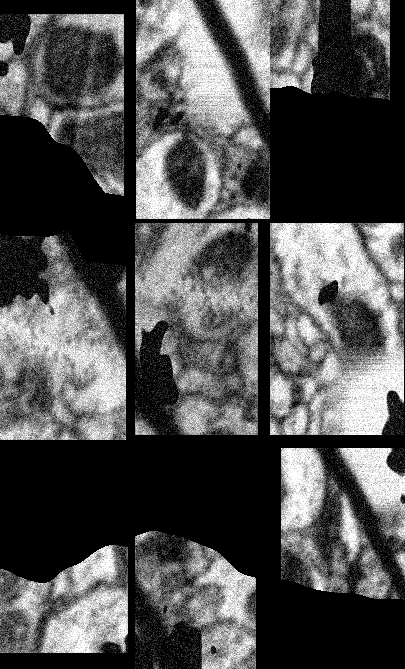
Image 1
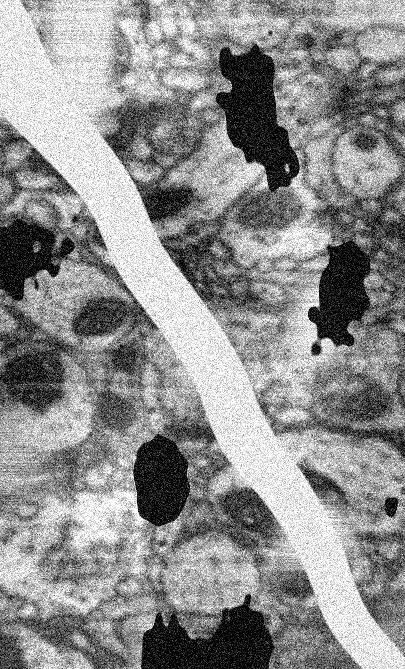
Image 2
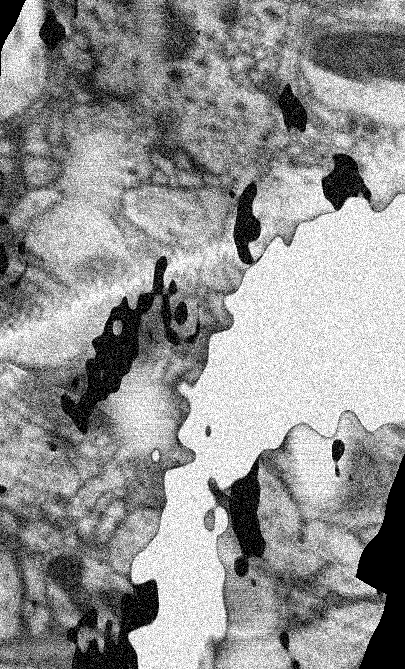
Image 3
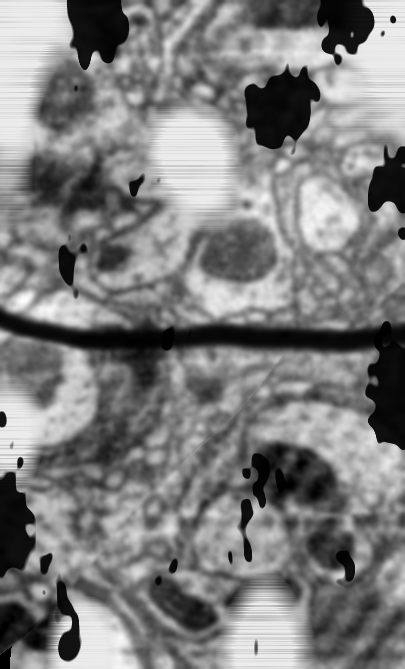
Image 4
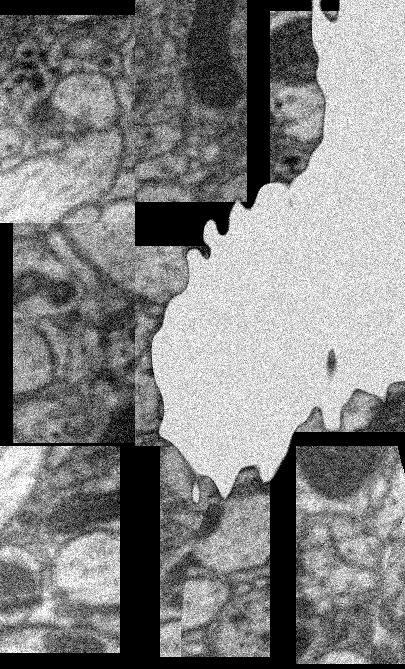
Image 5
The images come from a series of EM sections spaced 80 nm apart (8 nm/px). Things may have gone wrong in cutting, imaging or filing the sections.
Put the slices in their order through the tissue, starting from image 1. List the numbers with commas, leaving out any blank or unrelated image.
1, 2, 4, 3, 5

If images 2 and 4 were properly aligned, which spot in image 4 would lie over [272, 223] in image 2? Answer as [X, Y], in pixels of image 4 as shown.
[241, 270]

